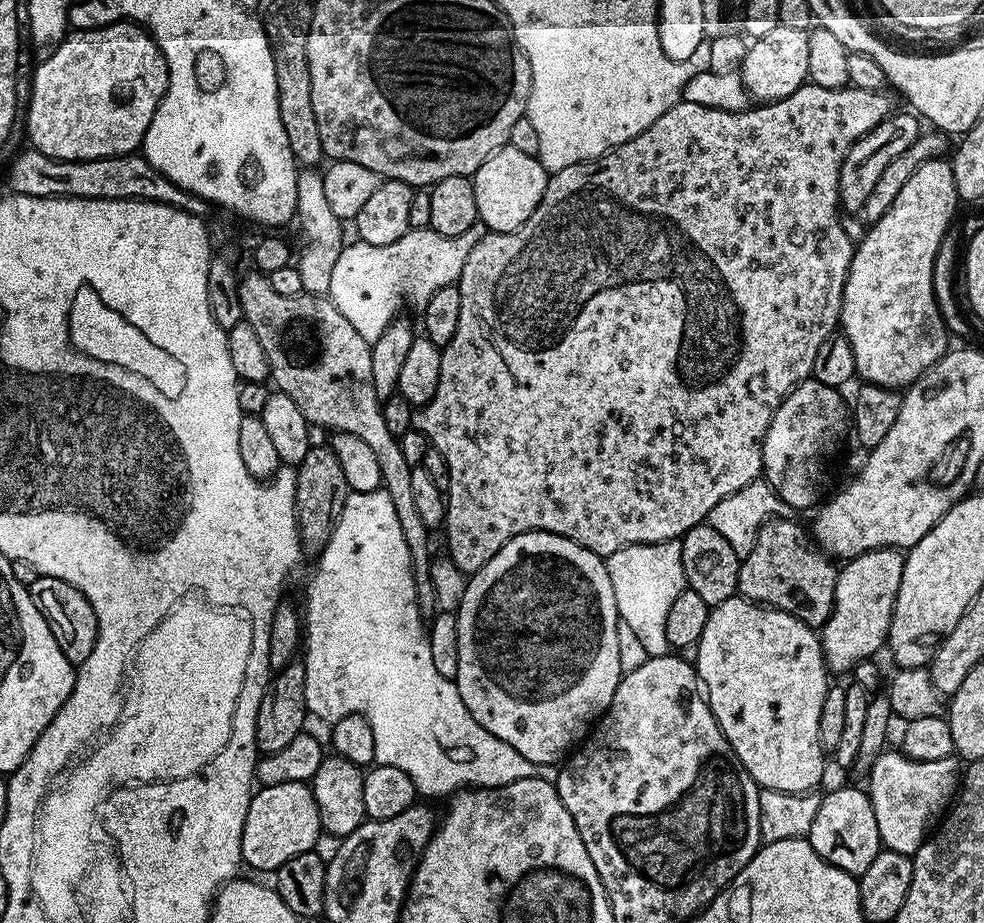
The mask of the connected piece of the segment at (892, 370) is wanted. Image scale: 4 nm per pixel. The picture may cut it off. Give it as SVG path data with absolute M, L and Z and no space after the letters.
M944 158L927 160L910 174L910 182L906 182L898 198L894 198L894 206L869 227L872 229L865 234L864 241L855 245L839 327L850 346L854 346L854 366L861 381L883 388L907 389L949 351L950 333L934 298L934 262L944 235L953 227L956 204L958 197L951 163Z

